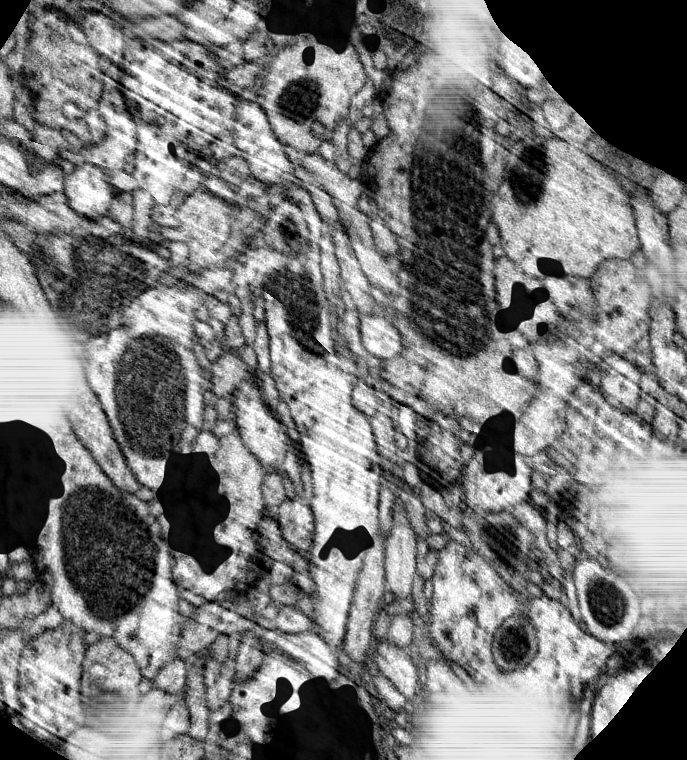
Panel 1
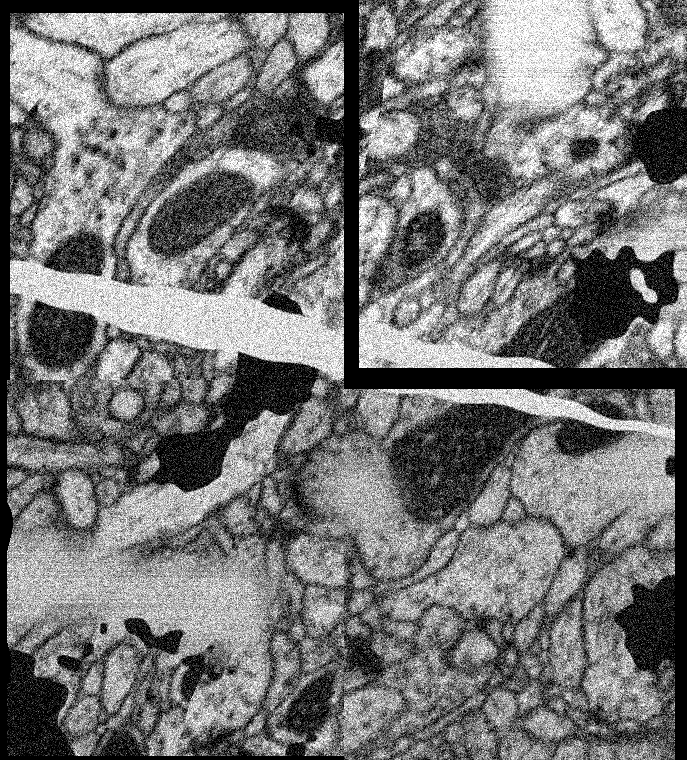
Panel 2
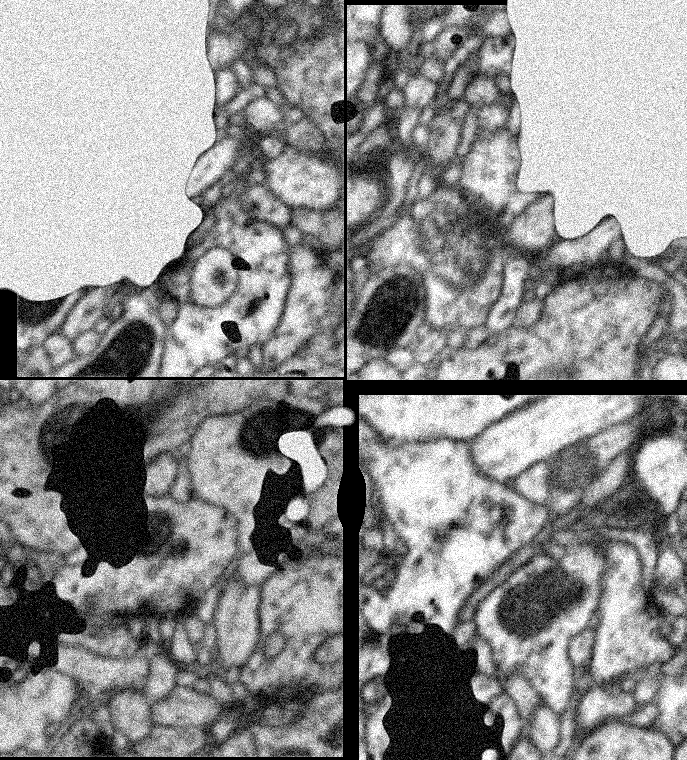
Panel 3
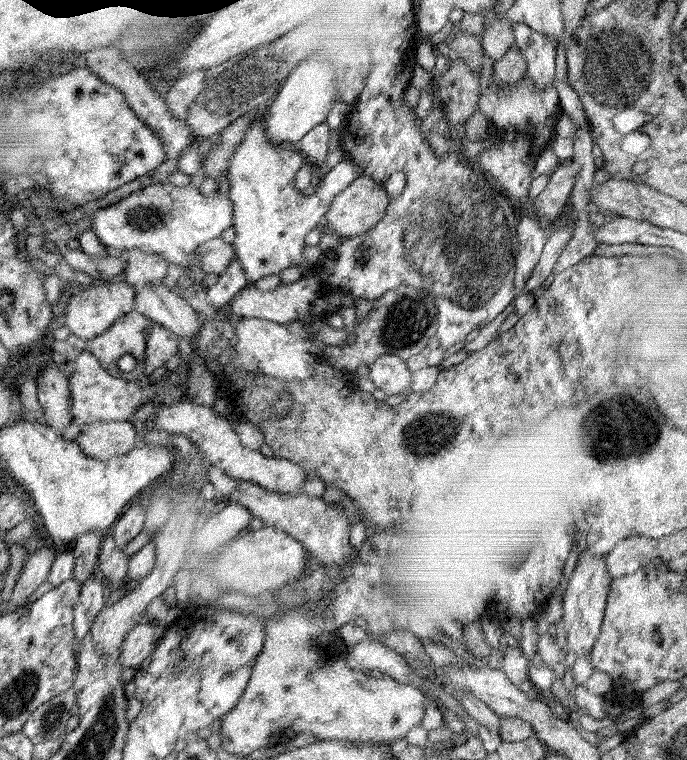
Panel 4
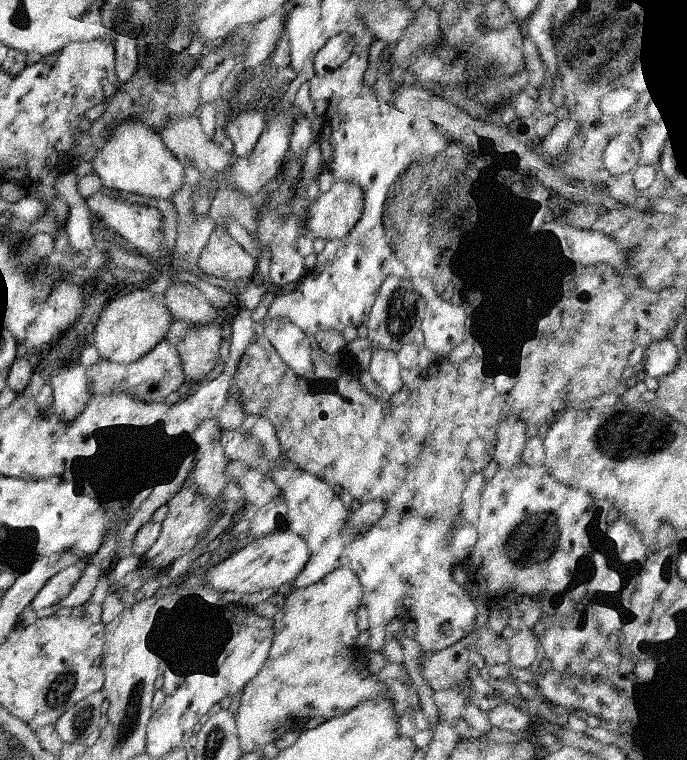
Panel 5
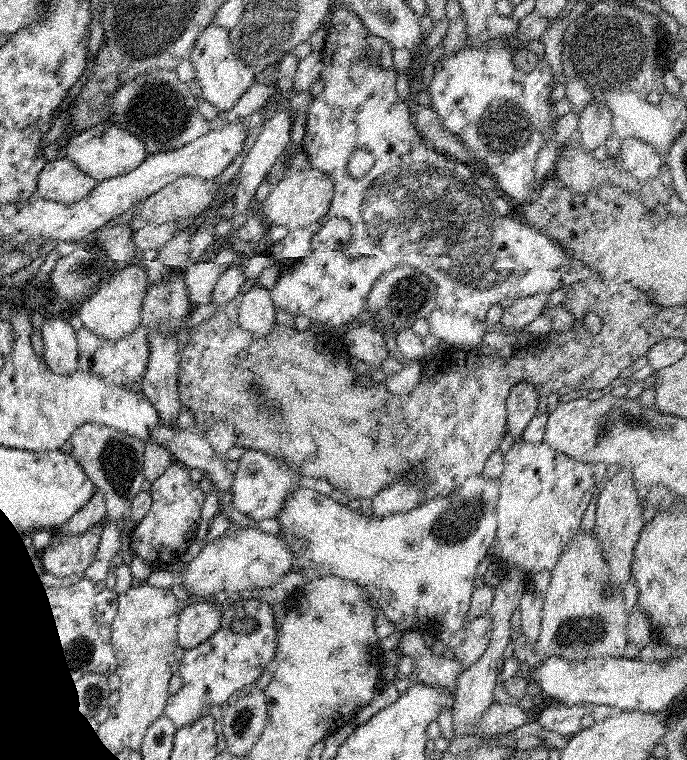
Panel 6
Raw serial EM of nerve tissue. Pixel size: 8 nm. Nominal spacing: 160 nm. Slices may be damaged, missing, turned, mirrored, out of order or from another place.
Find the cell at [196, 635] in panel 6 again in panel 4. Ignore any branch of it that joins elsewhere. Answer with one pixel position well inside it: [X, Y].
[141, 643]

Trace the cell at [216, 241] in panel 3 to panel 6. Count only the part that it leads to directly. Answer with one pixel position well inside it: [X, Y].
[209, 674]

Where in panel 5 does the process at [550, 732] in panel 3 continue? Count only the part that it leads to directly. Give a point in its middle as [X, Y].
[188, 303]

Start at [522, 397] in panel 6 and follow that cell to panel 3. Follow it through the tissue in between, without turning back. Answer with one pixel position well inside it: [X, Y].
[157, 480]

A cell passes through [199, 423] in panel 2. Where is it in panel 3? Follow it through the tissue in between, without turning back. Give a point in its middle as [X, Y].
[524, 757]

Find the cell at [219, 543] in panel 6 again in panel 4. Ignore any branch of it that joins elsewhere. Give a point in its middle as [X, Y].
[262, 562]

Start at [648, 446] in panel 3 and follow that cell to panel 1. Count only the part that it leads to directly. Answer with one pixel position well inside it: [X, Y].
[90, 194]

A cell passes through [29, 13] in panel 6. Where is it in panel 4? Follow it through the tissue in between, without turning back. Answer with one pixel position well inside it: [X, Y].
[16, 25]

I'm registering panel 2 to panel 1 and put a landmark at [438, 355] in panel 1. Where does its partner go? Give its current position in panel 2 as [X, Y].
[402, 491]

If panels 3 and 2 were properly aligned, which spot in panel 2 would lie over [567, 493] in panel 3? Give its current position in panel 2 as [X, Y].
[217, 112]

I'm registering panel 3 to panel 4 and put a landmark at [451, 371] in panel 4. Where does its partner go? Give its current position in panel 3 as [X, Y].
[438, 371]

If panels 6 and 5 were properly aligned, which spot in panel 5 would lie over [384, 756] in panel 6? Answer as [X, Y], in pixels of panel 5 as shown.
[359, 742]

